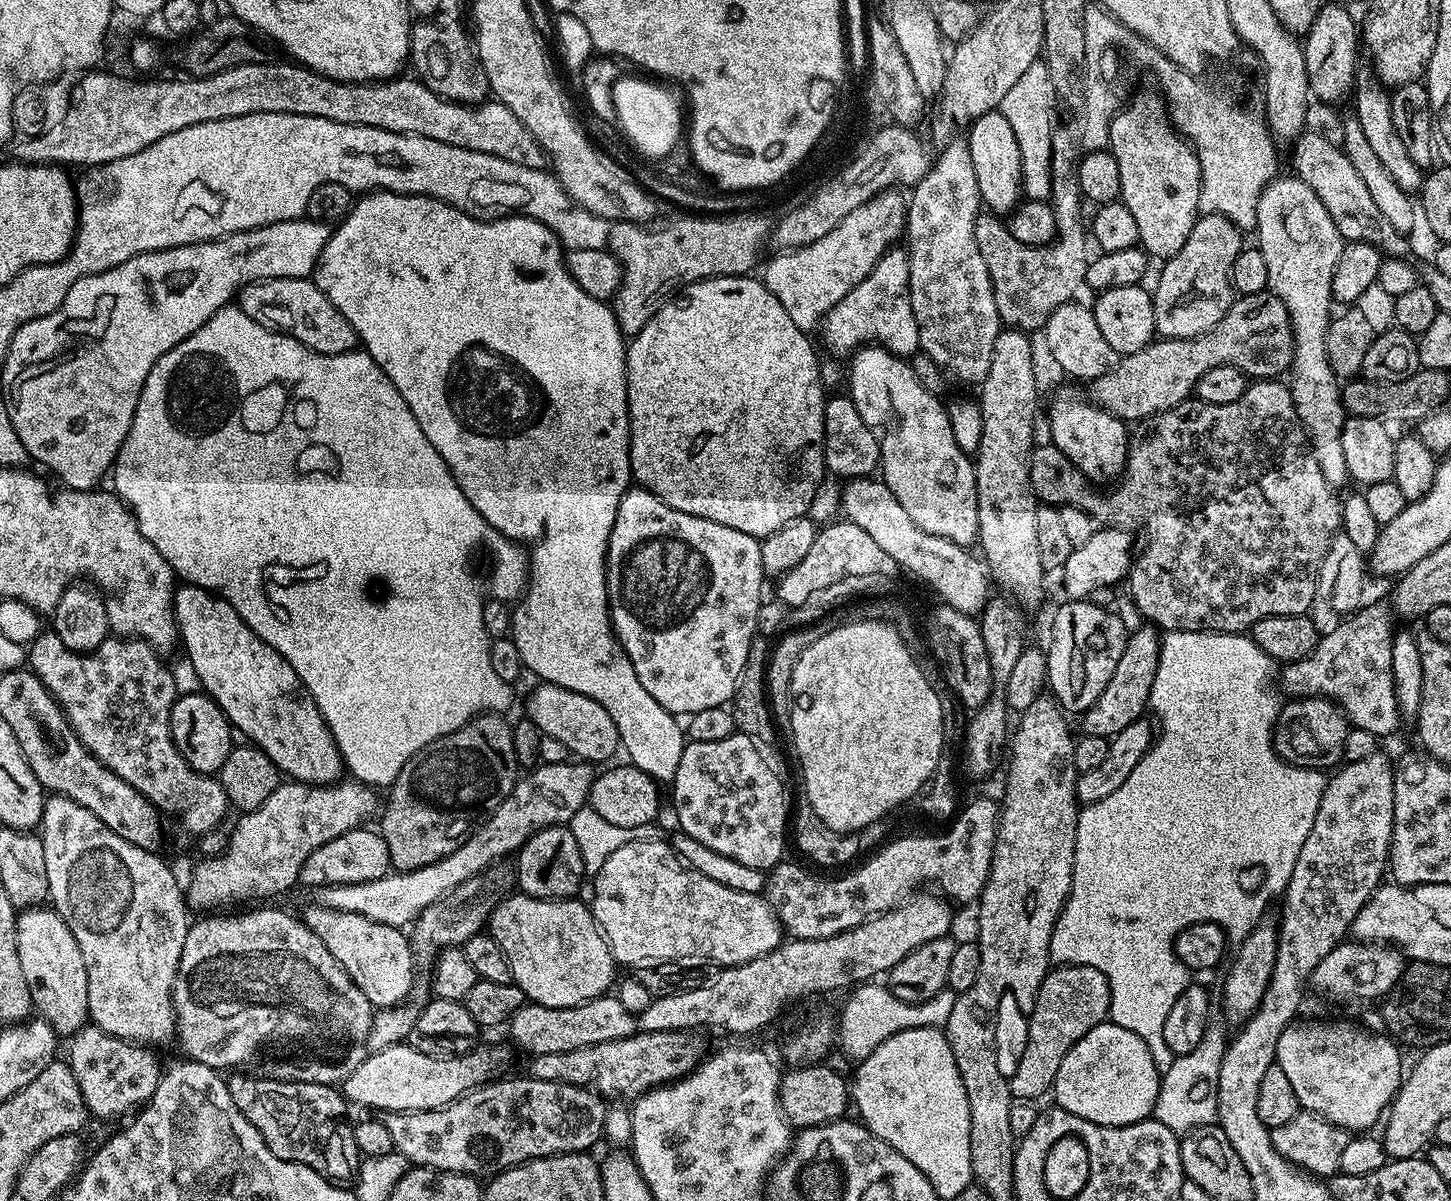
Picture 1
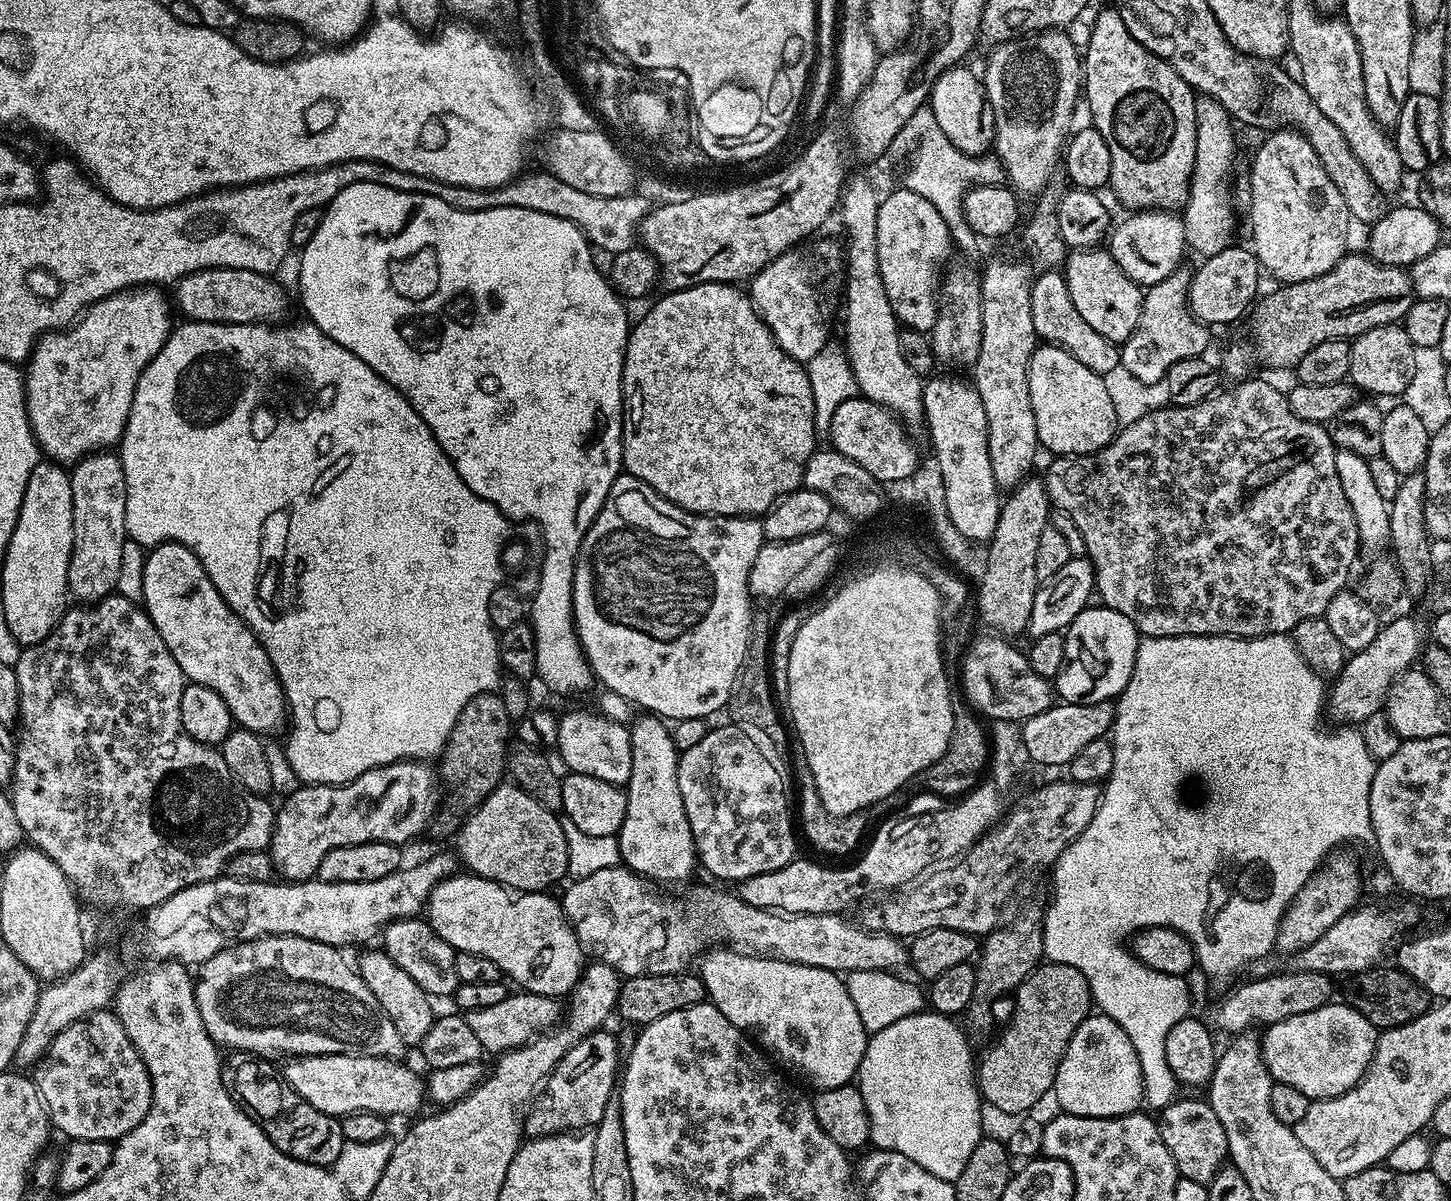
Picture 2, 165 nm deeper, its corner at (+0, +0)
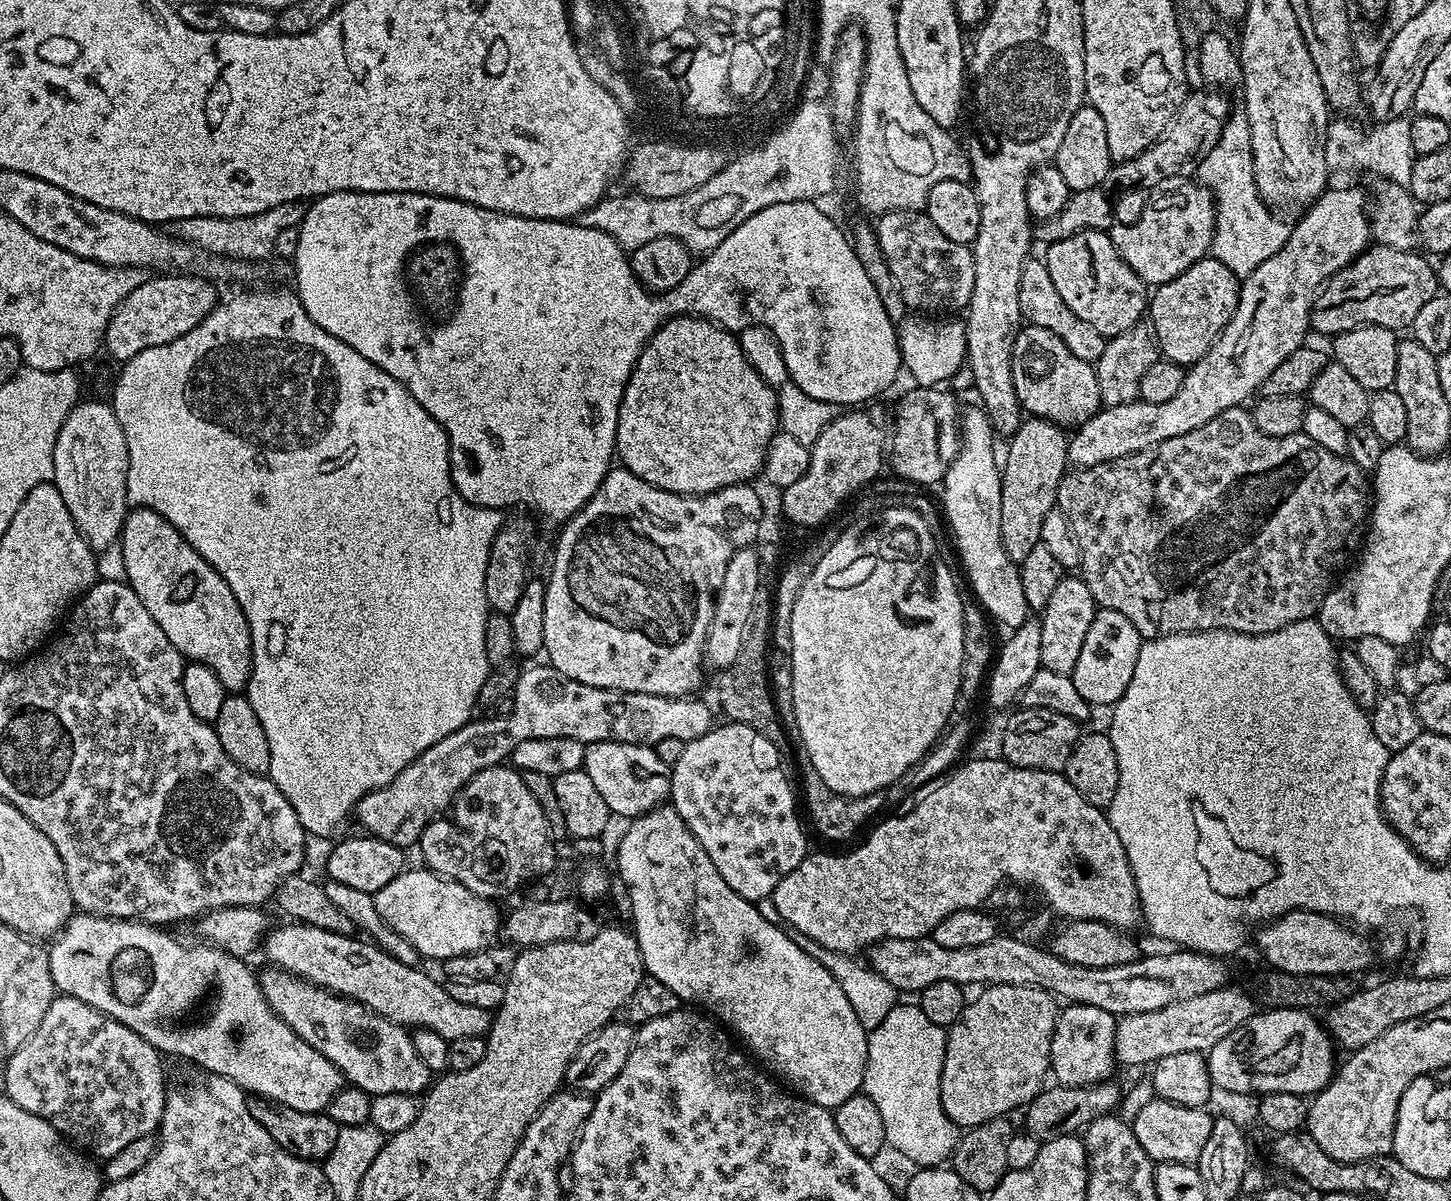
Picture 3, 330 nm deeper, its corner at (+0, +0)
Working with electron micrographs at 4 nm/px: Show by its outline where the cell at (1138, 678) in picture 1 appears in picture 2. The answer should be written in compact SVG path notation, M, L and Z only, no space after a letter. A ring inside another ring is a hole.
M1111 701L1092 704L1058 702L1042 714L1023 721L1020 729L1022 742L1035 765L1064 765L1069 764L1090 742L1105 737L1114 725L1115 705Z

